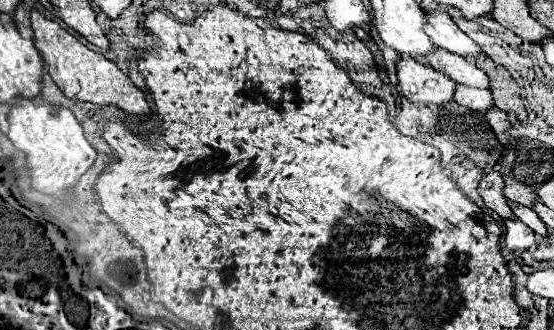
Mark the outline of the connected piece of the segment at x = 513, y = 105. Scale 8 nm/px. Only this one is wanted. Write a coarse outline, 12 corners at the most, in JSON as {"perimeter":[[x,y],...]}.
{"perimeter":[[486,55],[476,67],[492,79],[494,105],[508,117],[524,121],[520,87],[502,65]]}

